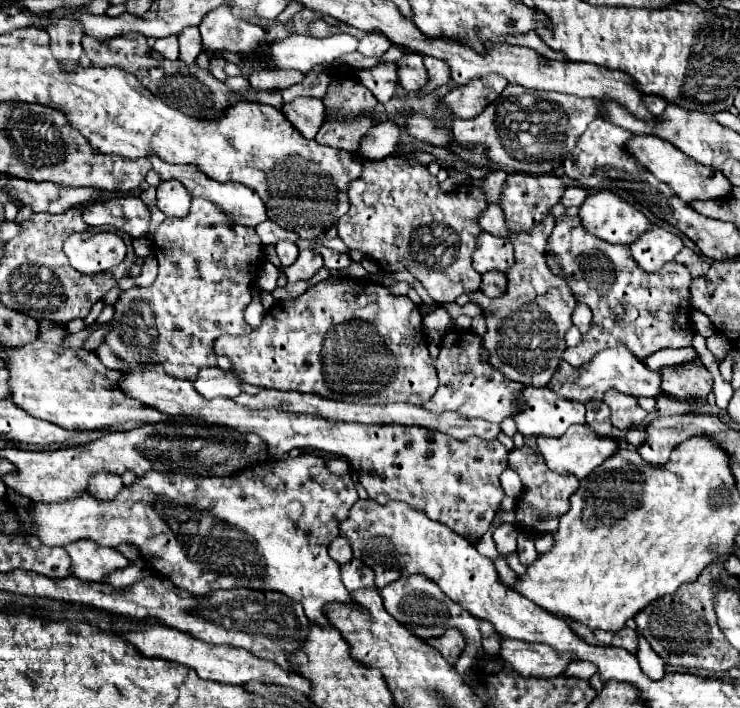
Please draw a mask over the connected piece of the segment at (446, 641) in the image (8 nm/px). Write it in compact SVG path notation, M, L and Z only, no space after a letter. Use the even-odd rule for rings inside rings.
M449 628L449 632L445 632L441 638L429 638L429 644L437 648L445 656L445 660L457 662L465 648L465 638L461 636L461 632L457 632L457 628Z

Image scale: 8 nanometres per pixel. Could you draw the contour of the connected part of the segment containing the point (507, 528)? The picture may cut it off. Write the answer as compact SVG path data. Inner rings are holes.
M501 524L493 532L493 540L495 540L497 550L499 550L501 556L513 554L517 550L517 534L519 534L519 530L513 524Z

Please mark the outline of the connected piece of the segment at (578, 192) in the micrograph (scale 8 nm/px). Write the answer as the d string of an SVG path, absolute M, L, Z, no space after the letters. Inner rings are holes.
M567 188L565 194L561 196L561 204L567 208L567 206L581 206L581 200L585 200L585 194L587 190L583 188Z

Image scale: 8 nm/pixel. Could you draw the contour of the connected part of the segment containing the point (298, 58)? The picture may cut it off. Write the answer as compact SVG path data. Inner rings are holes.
M293 34L281 42L269 44L269 48L277 68L303 66L303 70L299 72L309 72L317 64L331 66L331 62L341 55L356 52L358 45L359 39L349 34L337 34L327 38L311 38L311 36Z

